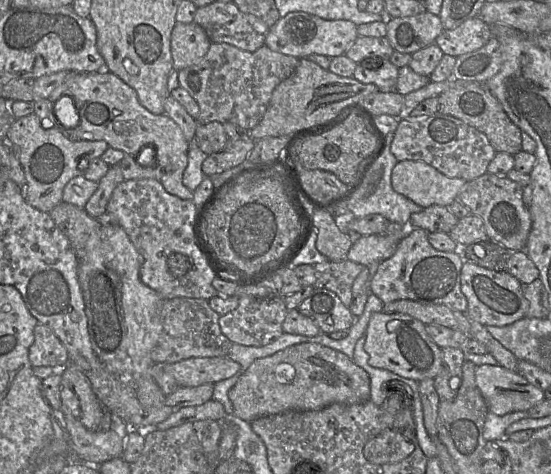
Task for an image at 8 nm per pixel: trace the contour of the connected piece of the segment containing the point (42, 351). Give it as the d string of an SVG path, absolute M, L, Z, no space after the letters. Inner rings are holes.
M38 323L34 328L34 341L28 352L32 366L64 366L70 362L68 352L54 331Z

